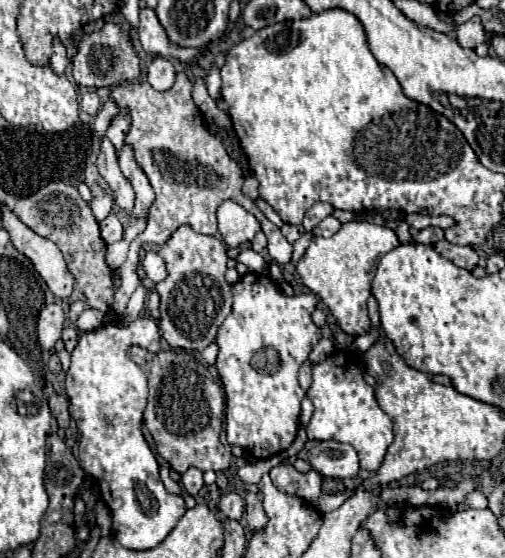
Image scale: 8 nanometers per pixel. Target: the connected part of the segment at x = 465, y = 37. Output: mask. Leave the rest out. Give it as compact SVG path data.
M474 16L468 22L456 26L456 42L460 42L460 46L474 50L484 40L486 40L486 34L484 34L484 28L482 28L480 16Z

